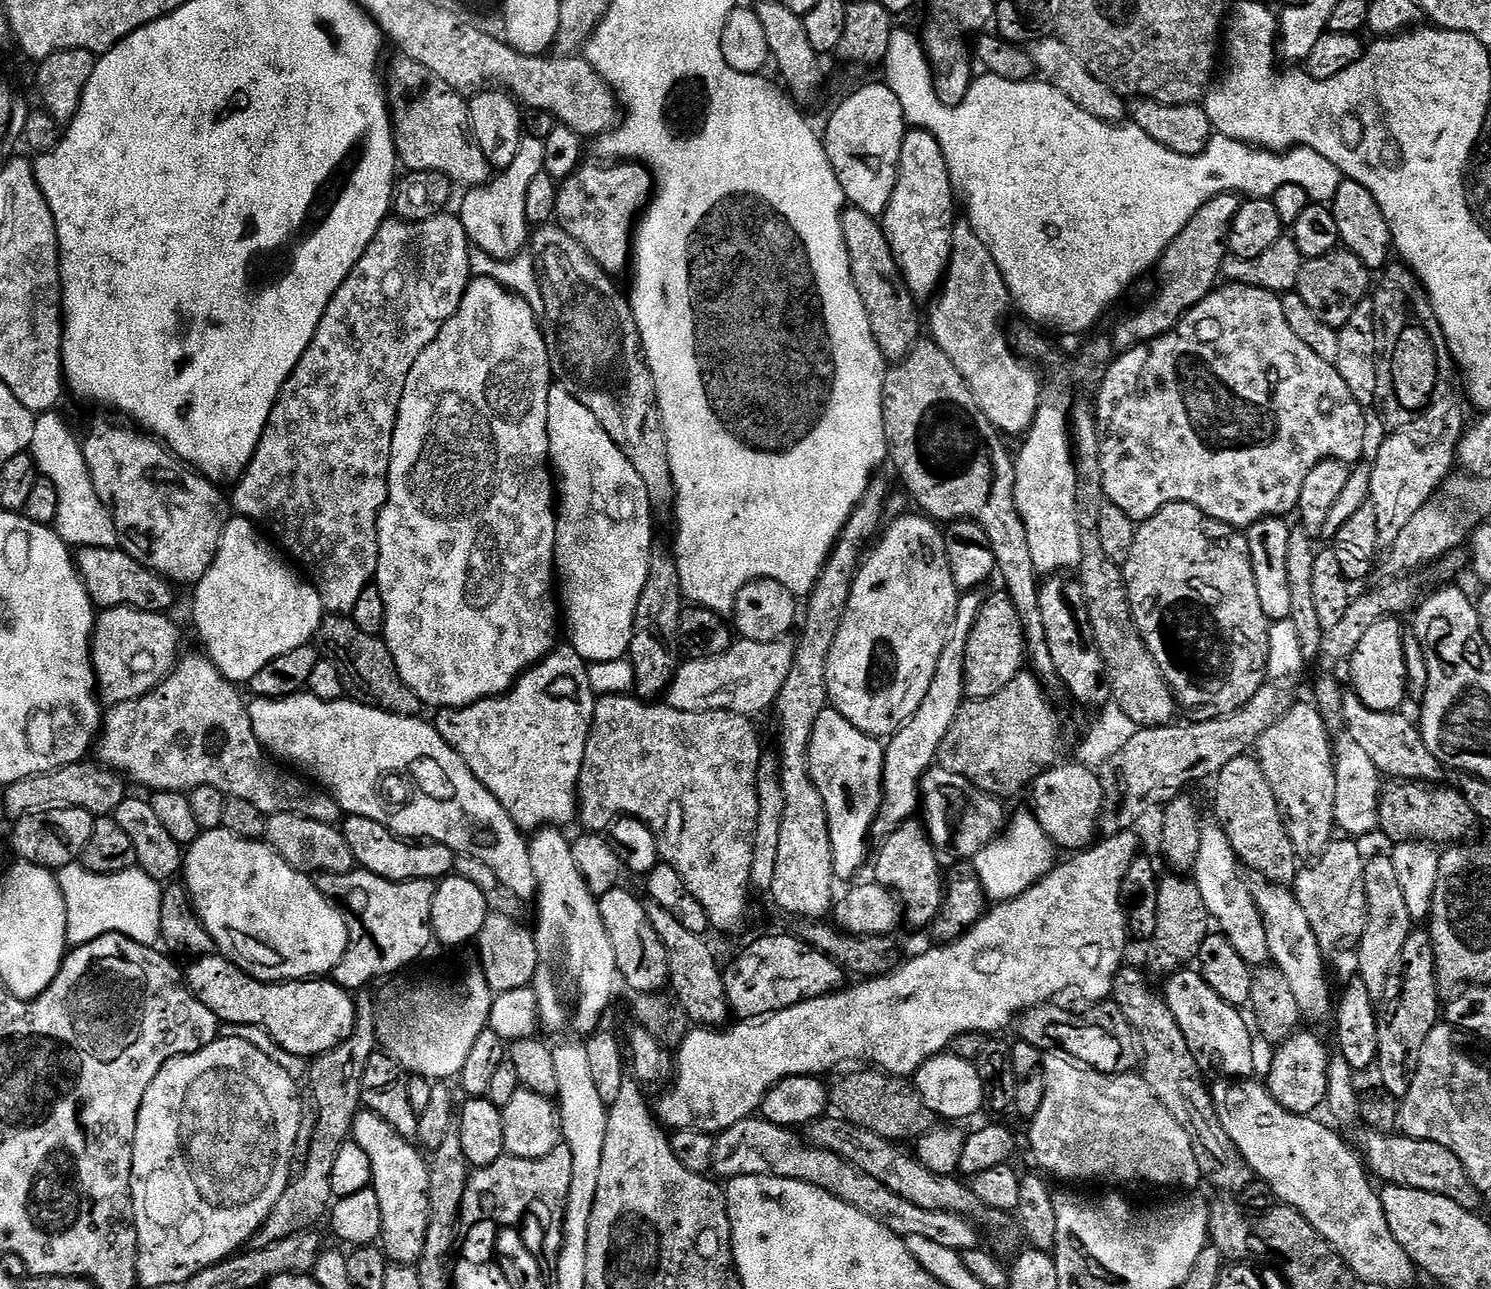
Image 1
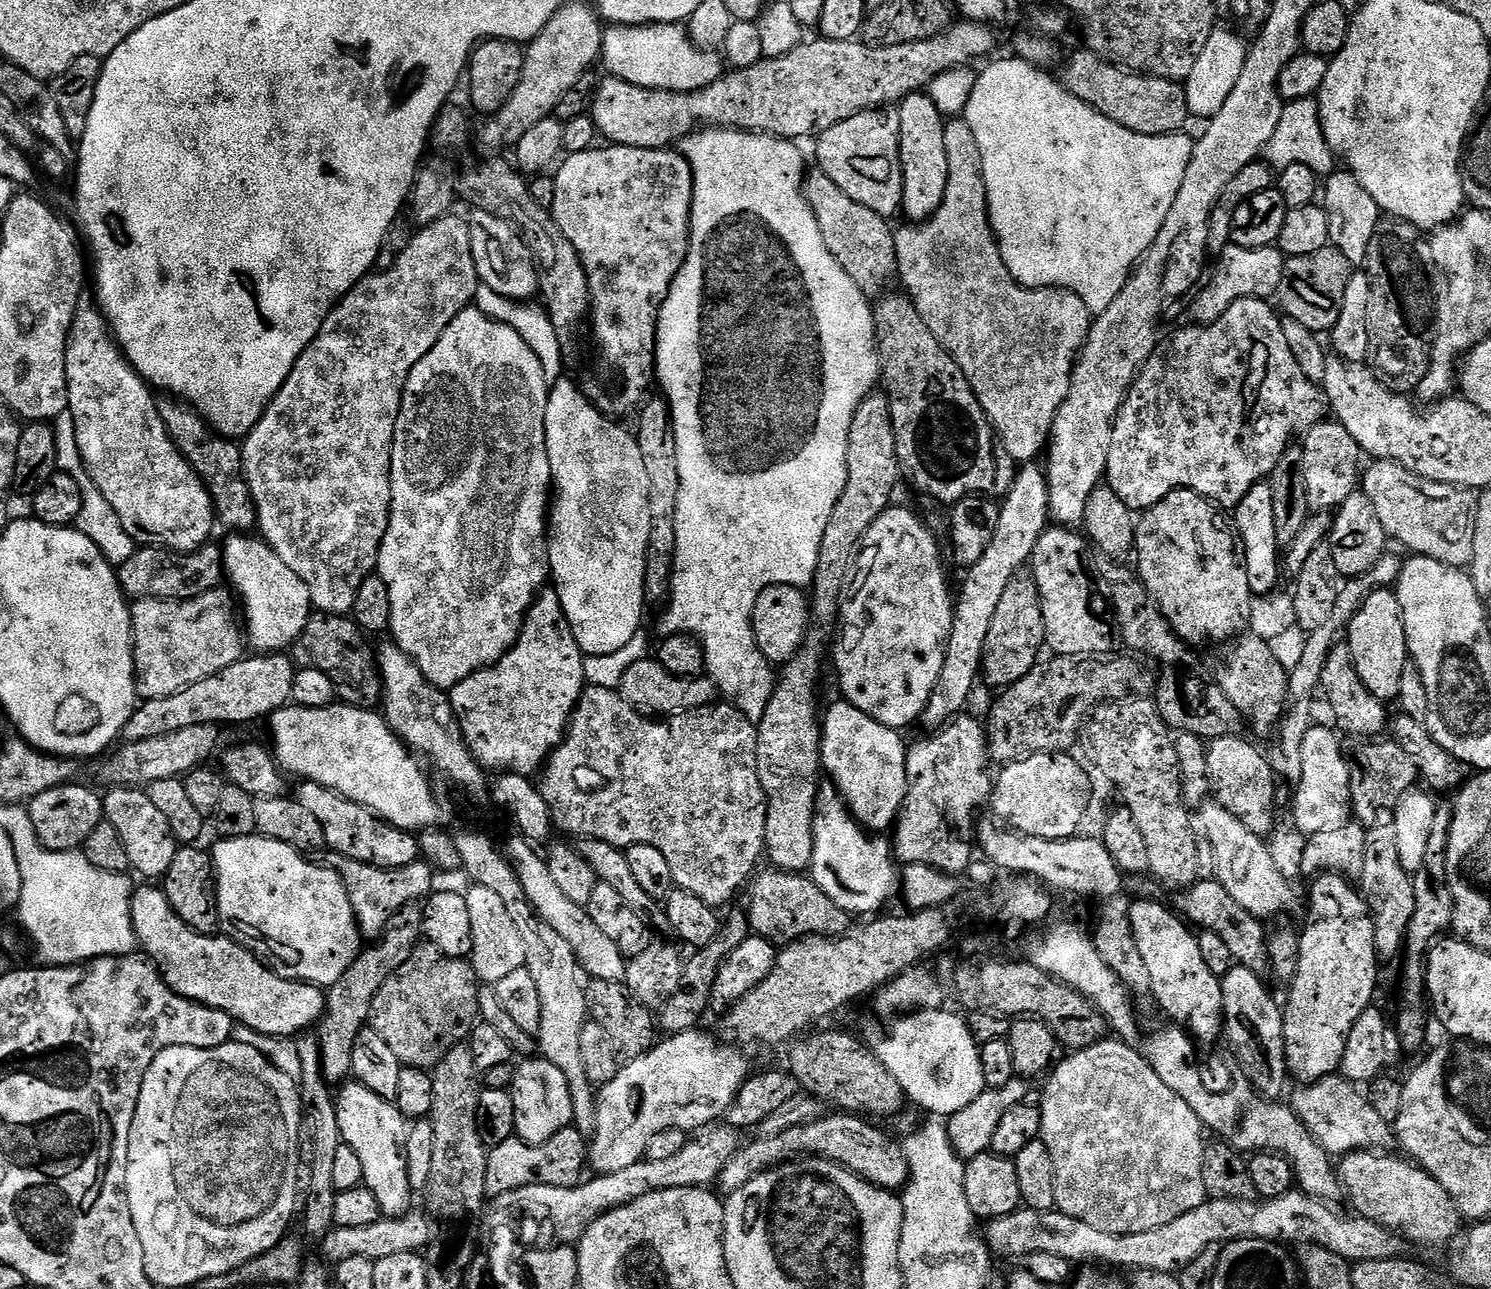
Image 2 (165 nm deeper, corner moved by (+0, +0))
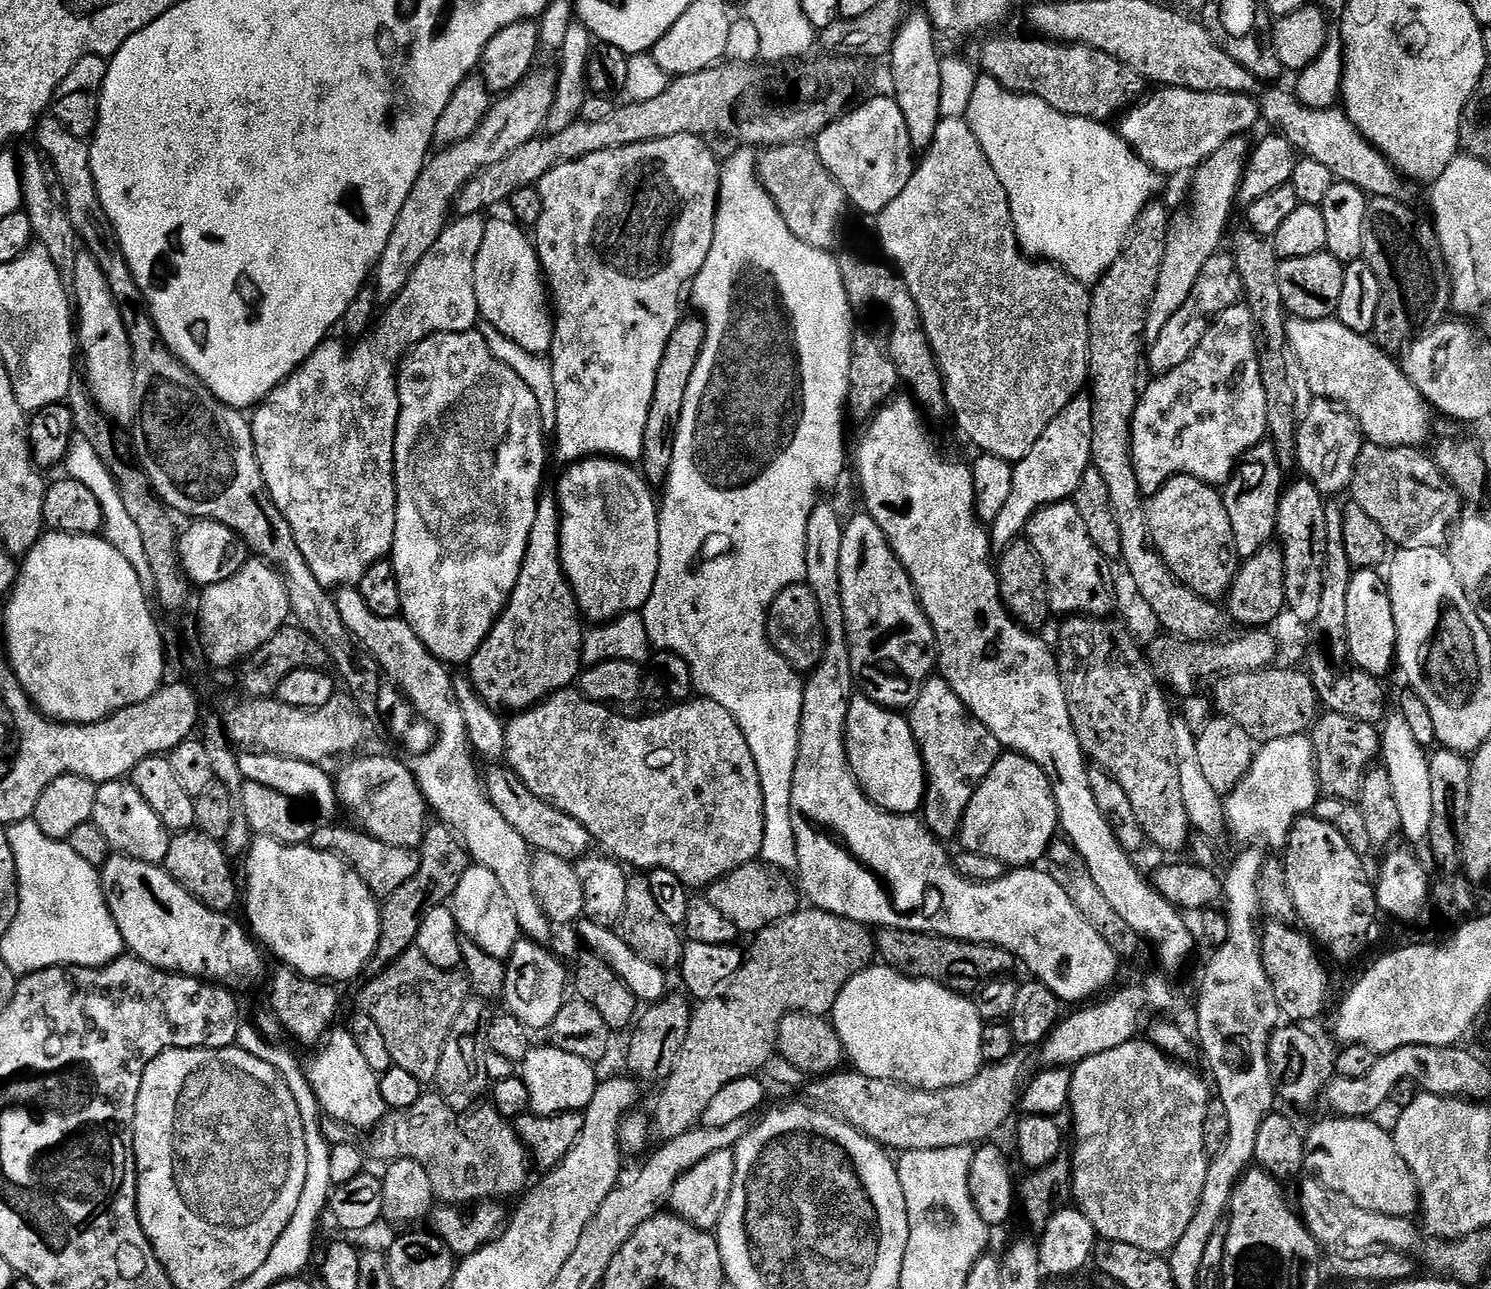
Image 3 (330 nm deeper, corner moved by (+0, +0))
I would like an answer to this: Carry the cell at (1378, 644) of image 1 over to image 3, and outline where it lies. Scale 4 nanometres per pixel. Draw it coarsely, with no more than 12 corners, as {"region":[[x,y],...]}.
{"region":[[1353,571],[1346,596],[1351,663],[1384,678],[1398,660],[1385,577]]}

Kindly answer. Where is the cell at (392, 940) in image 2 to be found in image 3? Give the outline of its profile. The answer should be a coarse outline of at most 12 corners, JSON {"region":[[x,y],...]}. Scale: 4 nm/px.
{"region":[[443,822],[424,832],[418,874],[380,909],[377,965],[415,945],[422,918],[470,867]]}

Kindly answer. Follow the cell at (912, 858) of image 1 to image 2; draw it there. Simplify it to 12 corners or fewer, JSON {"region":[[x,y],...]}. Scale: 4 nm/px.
{"region":[[957,714],[907,745],[894,856],[952,870],[989,803],[988,734]]}

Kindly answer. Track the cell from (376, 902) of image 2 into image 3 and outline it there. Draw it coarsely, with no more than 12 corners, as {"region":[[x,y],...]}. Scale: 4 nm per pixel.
{"region":[[321,823],[310,844],[333,852],[378,898],[418,874],[415,848],[359,827]]}

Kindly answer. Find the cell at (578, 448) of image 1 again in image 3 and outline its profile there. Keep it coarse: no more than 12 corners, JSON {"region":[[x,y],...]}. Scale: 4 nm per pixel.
{"region":[[593,456],[560,476],[560,565],[592,622],[640,612],[653,489]]}

